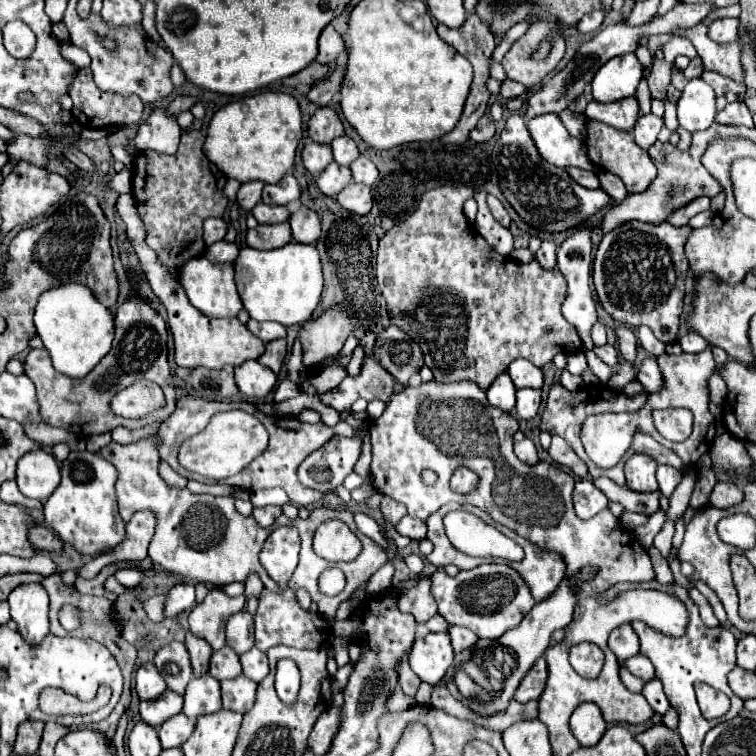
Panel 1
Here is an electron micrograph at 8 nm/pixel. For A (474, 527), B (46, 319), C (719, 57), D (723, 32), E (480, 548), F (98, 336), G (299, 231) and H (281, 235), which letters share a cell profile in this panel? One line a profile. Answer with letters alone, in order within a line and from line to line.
A E
B F
C
D
G
H

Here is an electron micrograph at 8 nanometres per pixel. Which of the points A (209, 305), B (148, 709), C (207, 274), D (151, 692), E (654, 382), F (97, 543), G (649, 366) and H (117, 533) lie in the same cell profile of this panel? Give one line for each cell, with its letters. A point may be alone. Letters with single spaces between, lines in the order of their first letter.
A C
B
D
E G
F H

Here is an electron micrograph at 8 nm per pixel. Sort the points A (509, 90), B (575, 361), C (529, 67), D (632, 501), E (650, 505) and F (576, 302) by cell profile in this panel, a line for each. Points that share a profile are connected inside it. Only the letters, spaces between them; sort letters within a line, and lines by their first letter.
A
B
C
D E
F

